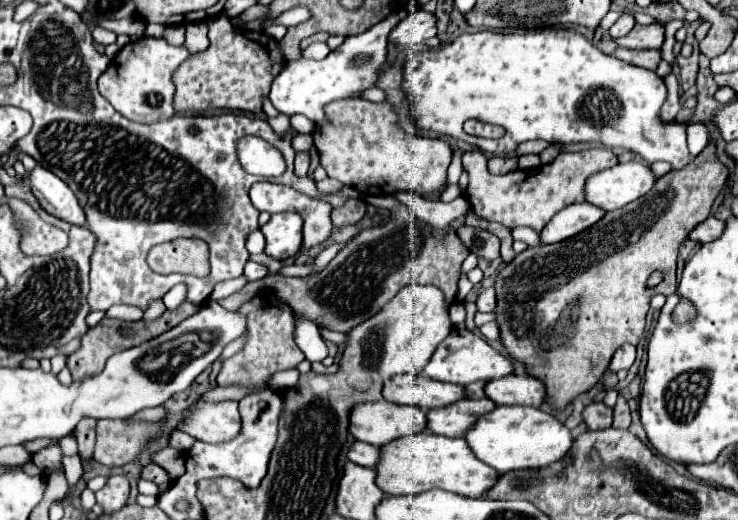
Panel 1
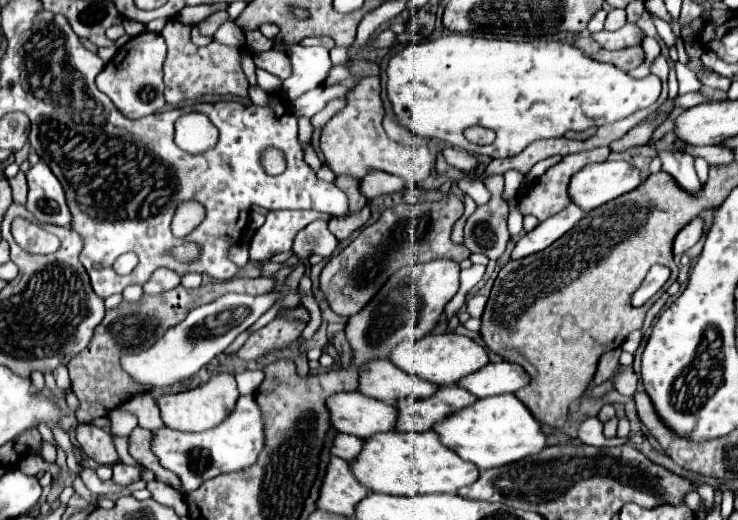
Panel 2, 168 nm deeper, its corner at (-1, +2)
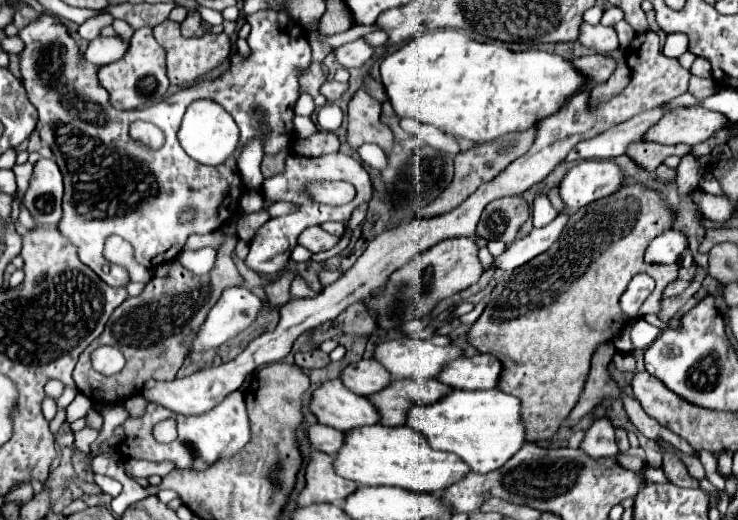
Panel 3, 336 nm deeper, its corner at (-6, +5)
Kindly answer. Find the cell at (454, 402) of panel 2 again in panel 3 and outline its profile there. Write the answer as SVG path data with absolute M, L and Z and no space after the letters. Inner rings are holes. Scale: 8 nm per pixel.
M412 378L406 380L394 380L388 390L382 390L380 394L372 394L372 402L376 402L384 426L404 426L408 422L408 412L416 404L436 404L444 396L452 392L450 386L438 382L438 380L426 380L426 384L416 382Z

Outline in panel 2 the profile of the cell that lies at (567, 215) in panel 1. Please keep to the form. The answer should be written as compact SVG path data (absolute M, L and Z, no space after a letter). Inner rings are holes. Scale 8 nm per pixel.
M573 203L567 205L561 213L541 221L533 231L529 231L525 237L521 237L513 251L511 251L511 259L523 259L531 253L543 251L545 247L549 247L553 241L557 241L561 235L565 235L585 213L575 207Z

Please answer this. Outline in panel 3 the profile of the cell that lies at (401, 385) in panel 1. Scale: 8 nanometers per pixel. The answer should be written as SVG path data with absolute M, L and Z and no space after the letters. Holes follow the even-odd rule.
M362 358L360 362L346 366L340 378L360 396L376 394L392 384L392 374L376 358Z

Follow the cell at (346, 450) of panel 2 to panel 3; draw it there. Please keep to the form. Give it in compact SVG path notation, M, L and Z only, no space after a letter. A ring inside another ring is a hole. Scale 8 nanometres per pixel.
M316 424L316 426L308 428L308 438L312 442L312 448L322 450L322 452L334 456L344 446L346 434L340 432L340 430L336 430L336 428L324 426L324 424Z

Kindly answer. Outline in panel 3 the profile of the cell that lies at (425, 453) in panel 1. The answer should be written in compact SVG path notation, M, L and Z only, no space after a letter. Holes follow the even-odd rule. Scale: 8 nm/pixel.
M364 426L348 432L344 450L336 454L336 474L354 480L358 486L398 486L412 492L440 494L448 486L460 482L470 466L450 452L434 450L428 440L410 426Z

